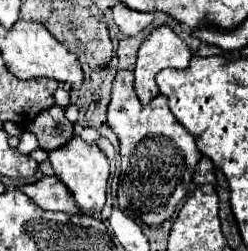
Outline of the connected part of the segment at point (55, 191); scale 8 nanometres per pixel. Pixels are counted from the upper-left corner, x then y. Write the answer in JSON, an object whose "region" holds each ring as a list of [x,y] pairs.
{"region":[[[43,176],[33,184],[23,184],[17,186],[21,192],[25,192],[27,196],[31,196],[31,200],[41,206],[43,210],[59,210],[59,212],[67,212],[67,214],[79,214],[75,210],[75,202],[71,202],[71,194],[69,190],[65,190],[65,186],[55,178],[55,176]]]}

